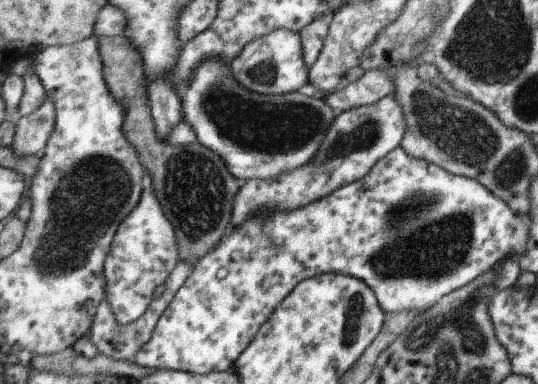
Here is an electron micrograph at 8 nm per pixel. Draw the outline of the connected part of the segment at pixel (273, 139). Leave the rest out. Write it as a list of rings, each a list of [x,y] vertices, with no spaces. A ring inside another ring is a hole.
[[[220,58],[204,60],[191,77],[180,96],[182,117],[186,117],[192,126],[196,141],[217,153],[224,160],[225,168],[237,179],[272,179],[304,166],[314,157],[336,117],[320,94],[301,90],[289,94],[264,95],[247,90],[235,80],[231,63],[223,64]]]

